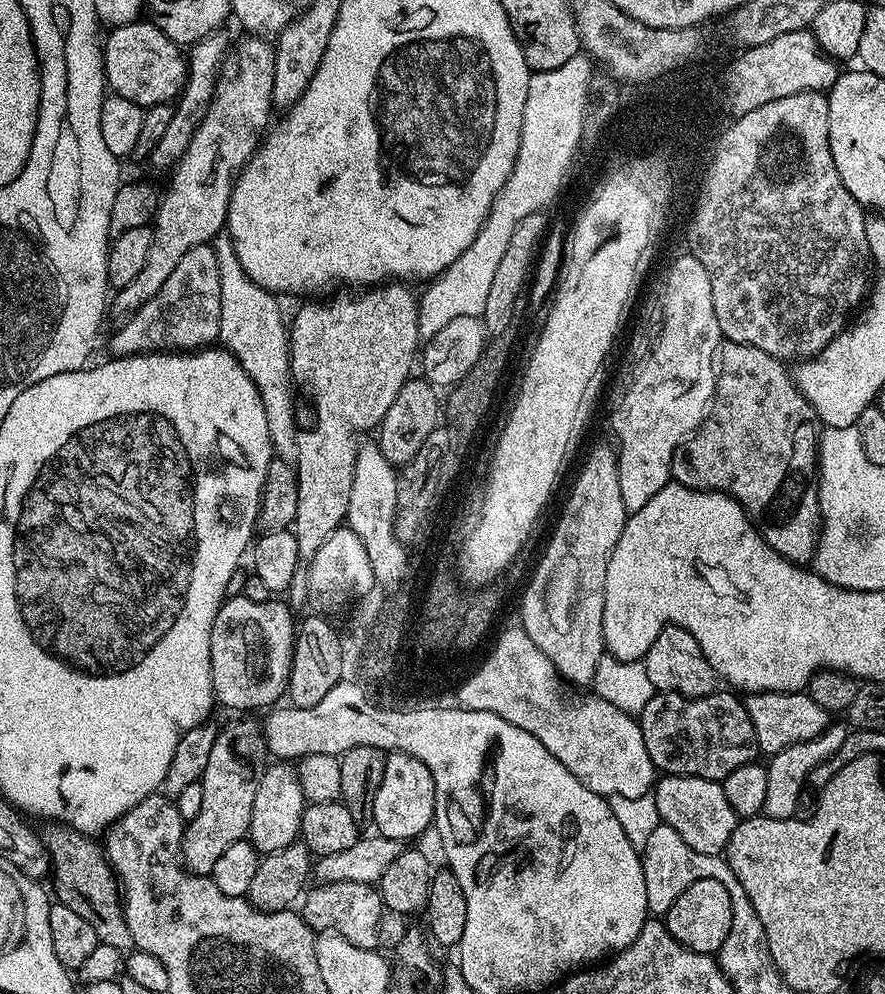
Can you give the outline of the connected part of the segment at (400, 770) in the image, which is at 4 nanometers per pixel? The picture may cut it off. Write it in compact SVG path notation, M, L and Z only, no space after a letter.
M391 753L384 762L382 786L378 786L378 794L374 794L371 823L376 824L375 831L386 838L412 842L415 836L422 835L427 828L429 831L435 819L434 778L430 770L426 770L426 766L410 754Z

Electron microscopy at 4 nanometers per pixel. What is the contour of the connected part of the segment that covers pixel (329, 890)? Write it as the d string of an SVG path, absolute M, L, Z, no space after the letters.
M334 881L332 883L317 883L317 888L303 897L302 915L312 931L337 932L346 938L346 942L354 942L354 946L363 948L379 949L380 932L382 936L382 925L386 920L386 909L384 899L380 897L379 891L371 884L352 881Z

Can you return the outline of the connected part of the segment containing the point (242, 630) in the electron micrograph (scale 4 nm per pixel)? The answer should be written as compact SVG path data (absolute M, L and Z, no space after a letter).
M244 595L234 596L225 599L221 604L218 614L214 618L214 626L210 630L210 670L212 671L212 695L217 705L225 704L228 708L233 708L233 713L236 714L252 714L255 708L264 708L268 710L277 703L276 700L285 695L288 690L288 679L290 678L290 670L292 669L292 646L296 642L296 629L298 627L297 621L292 621L292 615L294 615L293 609L289 607L283 599L273 598L266 602L250 602L250 598L246 598Z

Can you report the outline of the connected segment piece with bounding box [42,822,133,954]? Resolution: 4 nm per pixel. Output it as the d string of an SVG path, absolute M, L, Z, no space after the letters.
M48 822L43 826L42 839L52 859L50 872L53 877L56 875L55 899L86 918L90 926L94 926L99 943L114 946L122 954L127 953L133 943L132 934L124 921L122 888L104 855L103 847L93 837L69 828L66 824Z

